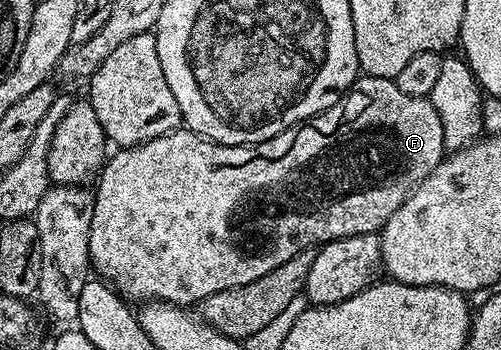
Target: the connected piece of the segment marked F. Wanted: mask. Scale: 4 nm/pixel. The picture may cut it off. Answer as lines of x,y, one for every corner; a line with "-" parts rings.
368,75
355,80
350,91
340,102
336,102
336,106
293,124
288,130
259,144
217,144
215,140
207,140
197,132
169,132
131,148
118,148
115,156
113,153
103,163
102,170
96,177
98,188
96,187
90,227
90,263
101,279
109,282
123,297
131,301
160,300
167,304
194,306
220,290
228,290
228,284
235,288
248,282
256,282
256,278
264,278
264,274
276,270
276,266
284,266
288,258
300,254
300,250
305,248
321,246
352,234
381,233
388,218
392,218
392,214
400,210
402,203
414,193
415,186
428,178
432,170
436,170
447,152
440,115
433,109
433,104
427,97
404,94
404,90
400,90
400,86
396,86
393,79
385,80

